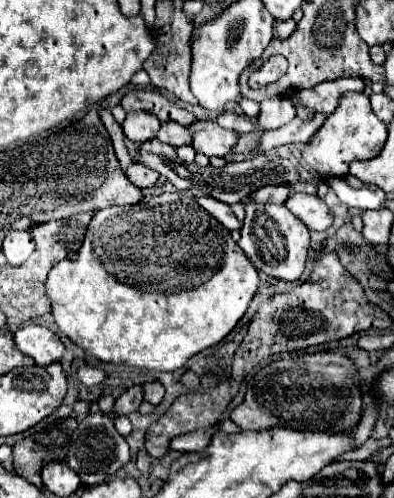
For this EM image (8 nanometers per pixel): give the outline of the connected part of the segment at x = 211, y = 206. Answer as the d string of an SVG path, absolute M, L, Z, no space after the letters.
M201 196L197 198L197 204L201 208L205 208L213 218L217 218L227 230L239 230L241 228L241 222L235 218L235 214L231 212L231 208L211 196Z

